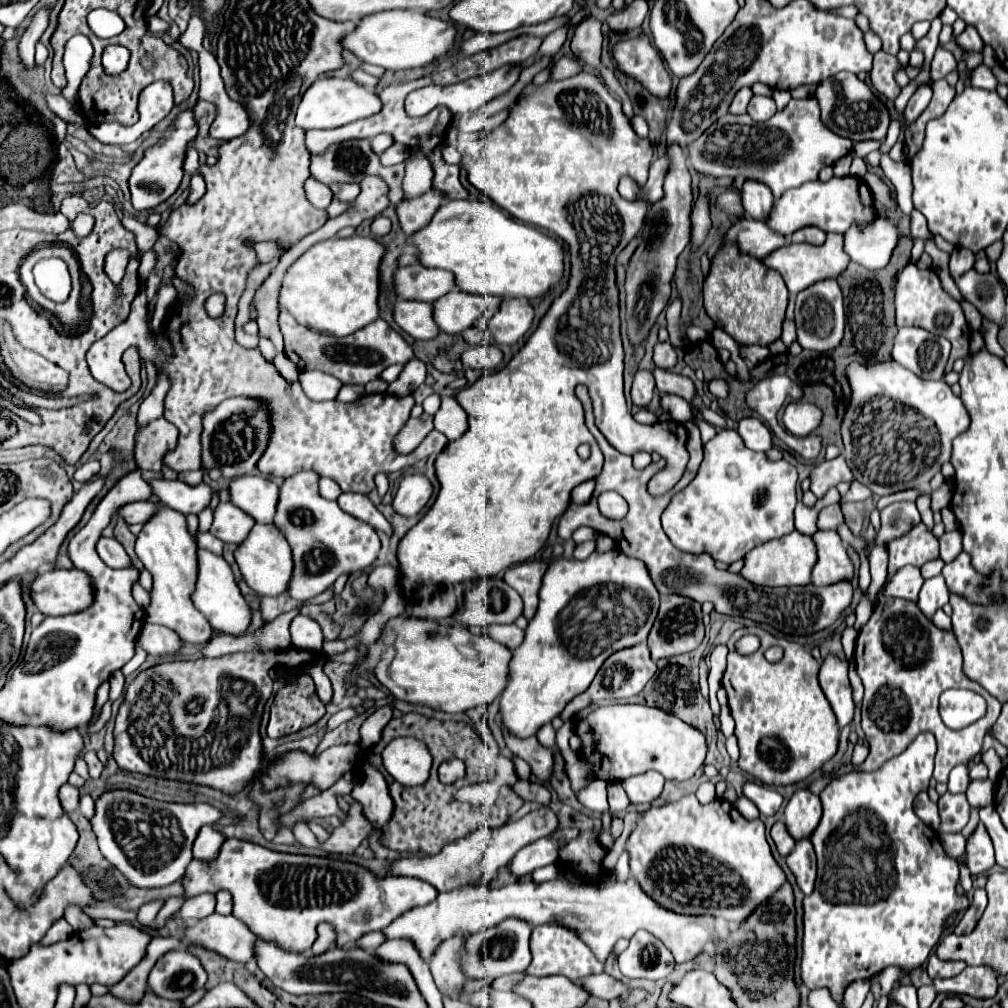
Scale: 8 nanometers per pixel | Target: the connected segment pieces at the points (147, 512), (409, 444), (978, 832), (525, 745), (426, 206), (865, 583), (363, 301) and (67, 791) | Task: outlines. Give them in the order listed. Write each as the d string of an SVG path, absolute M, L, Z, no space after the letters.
M139 501L139 503L129 503L125 507L119 509L119 515L127 521L127 523L145 523L149 521L149 517L153 517L153 513L157 513L157 509L161 509L161 503L151 503L151 501Z
M423 413L421 417L417 419L409 419L407 425L403 427L403 431L397 435L397 441L395 441L395 449L399 453L409 453L413 451L429 433L433 431L433 417Z
M983 823L977 825L973 835L967 839L967 851L965 851L965 865L971 875L979 875L995 865L993 857L993 843Z
M505 733L505 743L517 757L521 757L523 761L527 761L531 765L531 773L539 781L543 781L543 783L551 781L551 777L553 777L553 753L549 749L541 747L535 737L515 739L515 737Z
M429 191L413 201L401 201L397 205L397 215L399 215L399 223L401 223L401 229L405 231L407 239L413 237L415 231L421 231L421 227L425 227L431 219L433 219L433 213L441 207L443 203L443 197L439 195L439 191Z
M861 552L859 554L860 558L860 569L858 572L858 582L860 588L865 592L871 582L871 575L870 575L870 570L869 570L869 561L868 561L868 556L864 553Z
M375 237L327 239L303 253L285 273L279 303L305 327L329 333L351 335L379 319L379 265L387 247Z
M69 783L61 787L59 791L59 799L61 799L61 805L67 813L73 813L79 809L79 799L81 799L81 793L77 787L71 787Z

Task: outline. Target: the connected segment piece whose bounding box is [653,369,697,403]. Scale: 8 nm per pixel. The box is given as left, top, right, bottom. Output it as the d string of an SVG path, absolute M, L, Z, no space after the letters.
M655 369L653 375L655 375L657 389L661 393L673 393L673 395L685 397L685 401L689 401L689 403L693 403L693 399L697 397L697 389L691 379L677 375L673 371L665 371L665 369Z

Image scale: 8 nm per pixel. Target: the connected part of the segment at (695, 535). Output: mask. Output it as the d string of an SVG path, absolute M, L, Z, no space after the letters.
M721 429L721 431L717 431L717 435L703 445L703 451L705 451L705 459L703 459L703 463L701 463L701 467L699 467L699 471L697 471L697 477L695 477L681 493L677 493L677 495L671 499L669 507L667 507L665 513L663 513L663 529L665 529L667 537L671 539L671 543L673 543L679 551L693 553L693 555L697 555L697 553L709 553L715 561L721 561L721 563L731 565L731 563L743 559L745 553L749 553L749 549L755 549L757 545L763 545L763 541L779 539L779 537L791 533L791 531L795 529L795 527L793 527L793 509L795 509L795 503L797 503L797 469L795 469L791 463L787 463L787 461L783 461L783 459L781 459L781 461L771 461L765 453L757 453L757 451L747 449L745 443L743 443L743 439L741 439L741 435L739 435L737 431L733 431L733 429Z

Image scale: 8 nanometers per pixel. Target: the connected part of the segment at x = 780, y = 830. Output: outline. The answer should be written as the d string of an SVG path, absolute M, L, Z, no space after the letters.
M777 821L777 823L771 827L771 837L773 837L775 845L777 845L777 851L779 851L783 857L787 857L787 855L793 851L795 839L789 835L789 831L787 831L787 827L785 827L783 821Z

